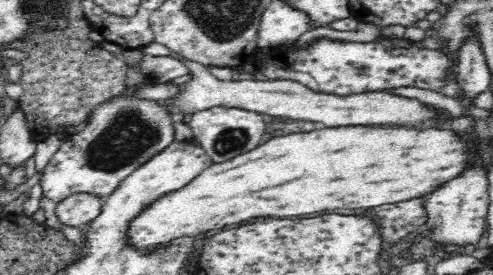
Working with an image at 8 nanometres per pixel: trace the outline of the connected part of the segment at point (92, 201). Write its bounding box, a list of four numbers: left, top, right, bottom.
[54,194,103,228]

